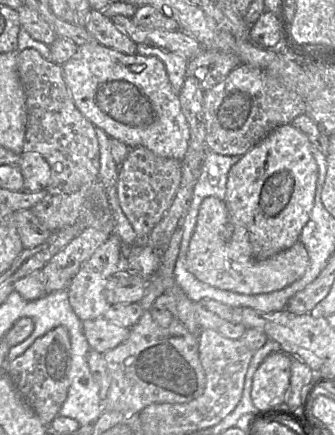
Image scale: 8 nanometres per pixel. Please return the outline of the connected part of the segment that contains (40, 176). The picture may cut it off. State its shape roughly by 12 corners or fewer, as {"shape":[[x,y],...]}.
{"shape":[[21,153],[18,163],[24,187],[48,188],[51,170],[39,153]]}

